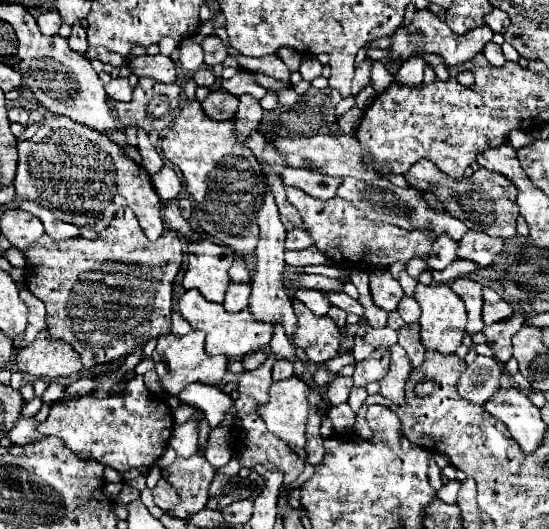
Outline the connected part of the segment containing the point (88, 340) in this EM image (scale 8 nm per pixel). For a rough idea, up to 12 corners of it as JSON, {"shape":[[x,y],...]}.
{"shape":[[130,208],[26,258],[46,330],[86,368],[170,334],[178,232]]}

